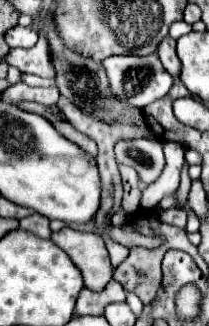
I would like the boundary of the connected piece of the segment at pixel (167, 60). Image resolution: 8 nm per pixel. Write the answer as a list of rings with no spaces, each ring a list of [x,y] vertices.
[[[164,37],[164,41],[158,45],[158,57],[160,57],[164,69],[166,69],[172,77],[180,75],[180,59],[178,59],[178,55],[176,55],[176,41],[174,41],[174,39]]]

